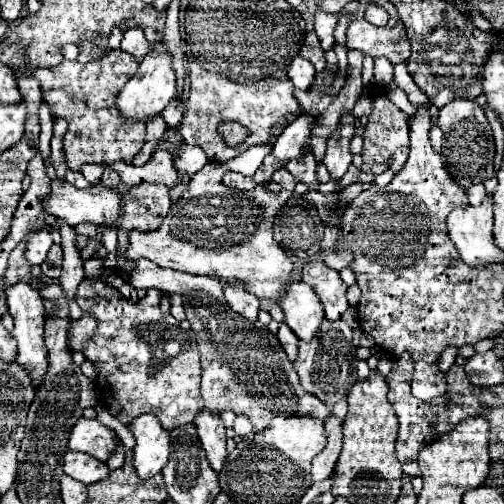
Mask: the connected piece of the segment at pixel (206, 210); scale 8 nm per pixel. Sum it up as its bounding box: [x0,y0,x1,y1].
[124,163,294,301]

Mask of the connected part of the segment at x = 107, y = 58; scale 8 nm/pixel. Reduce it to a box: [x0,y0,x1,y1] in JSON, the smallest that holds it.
[34,49,146,171]

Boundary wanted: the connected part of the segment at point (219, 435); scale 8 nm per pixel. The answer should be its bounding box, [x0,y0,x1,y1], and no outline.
[194,409,226,471]

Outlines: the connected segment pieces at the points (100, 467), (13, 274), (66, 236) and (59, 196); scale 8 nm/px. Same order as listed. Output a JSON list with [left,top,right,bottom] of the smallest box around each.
[[64,451,110,485],[4,239,42,290],[60,223,84,299],[42,179,122,227]]

